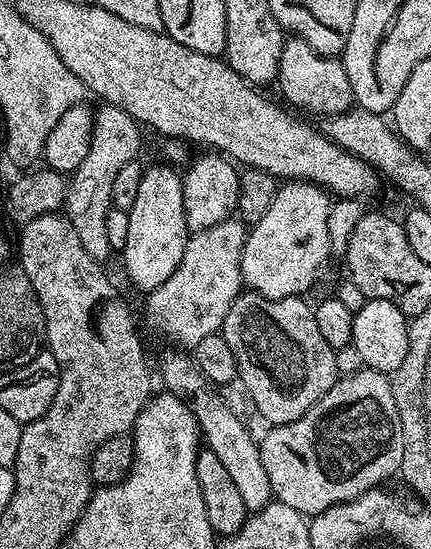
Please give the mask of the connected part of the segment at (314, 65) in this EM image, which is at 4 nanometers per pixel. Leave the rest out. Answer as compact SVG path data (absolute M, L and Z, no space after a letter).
M298 38L288 39L284 43L279 63L278 84L284 98L288 100L288 105L293 104L307 112L316 112L319 118L347 112L355 104L353 86L349 82L349 74L342 59L317 54L317 50L309 46L309 42Z

